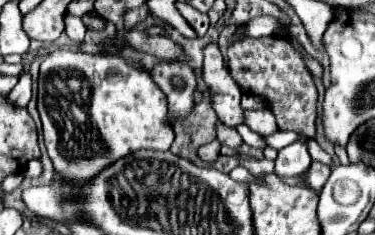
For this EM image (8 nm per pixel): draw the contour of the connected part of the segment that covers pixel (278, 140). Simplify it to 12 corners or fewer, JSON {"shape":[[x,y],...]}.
{"shape":[[275,132],[265,136],[267,146],[281,150],[297,142],[297,132]]}

